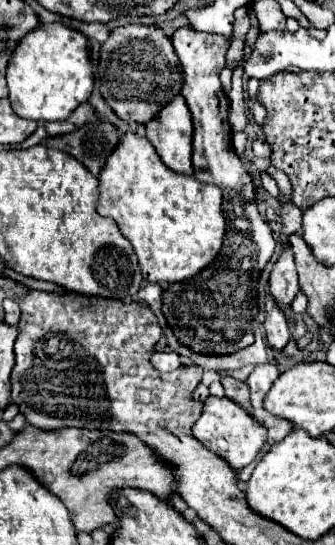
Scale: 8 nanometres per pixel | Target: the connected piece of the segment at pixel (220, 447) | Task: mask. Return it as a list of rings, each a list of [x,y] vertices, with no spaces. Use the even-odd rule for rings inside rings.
[[[208,396],[204,400],[204,412],[202,412],[202,416],[192,426],[192,434],[206,448],[210,448],[218,456],[222,456],[234,470],[242,470],[244,466],[248,466],[258,456],[258,452],[266,444],[266,432],[268,430],[254,416],[250,416],[240,404],[236,404],[228,396],[224,396],[224,398]]]

